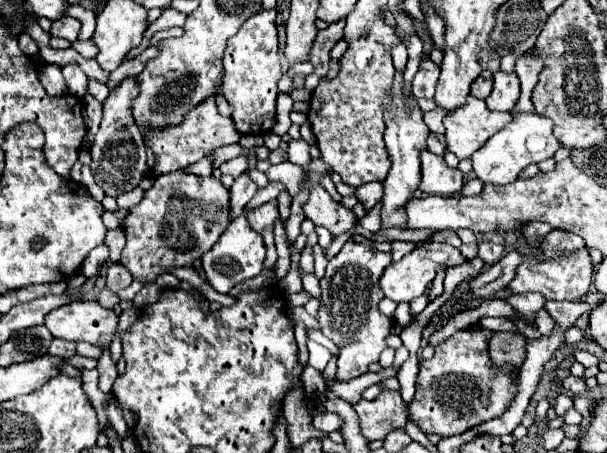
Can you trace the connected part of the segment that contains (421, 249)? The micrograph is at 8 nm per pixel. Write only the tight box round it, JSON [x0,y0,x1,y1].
[381,241,467,303]

